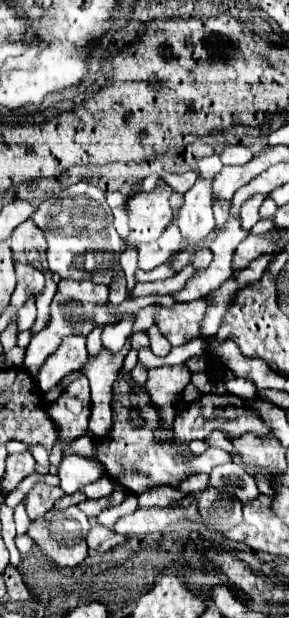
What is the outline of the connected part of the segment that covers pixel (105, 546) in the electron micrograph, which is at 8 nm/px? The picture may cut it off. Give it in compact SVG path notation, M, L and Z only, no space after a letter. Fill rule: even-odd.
M94 524L92 530L88 532L88 550L96 552L96 554L104 554L104 552L112 550L114 546L122 544L124 540L126 540L126 536L116 534L116 538L114 538L114 530L104 528L100 524Z

